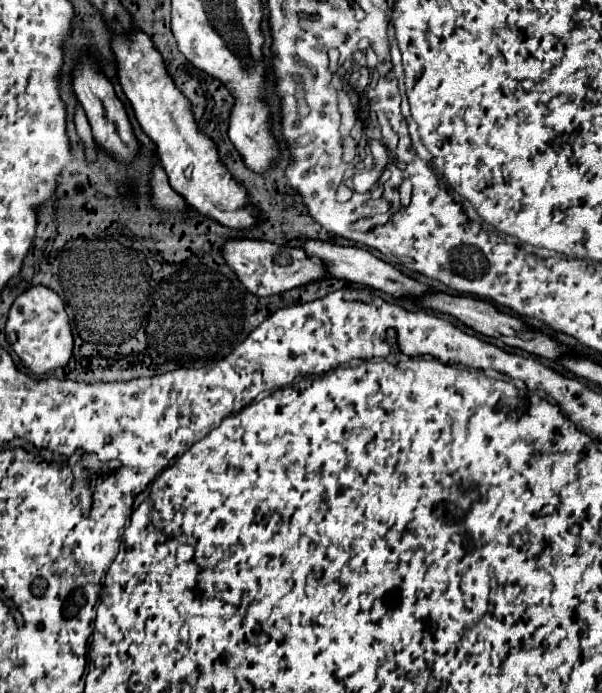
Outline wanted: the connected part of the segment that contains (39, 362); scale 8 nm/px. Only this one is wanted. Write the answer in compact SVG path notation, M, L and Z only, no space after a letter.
M32 286L14 300L6 322L6 336L12 350L20 356L24 366L36 376L60 370L72 358L74 338L70 330L70 318L64 310L62 298L50 288Z

